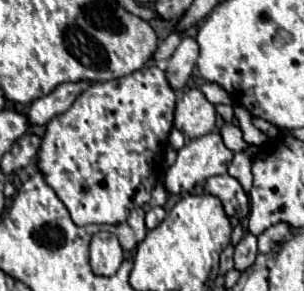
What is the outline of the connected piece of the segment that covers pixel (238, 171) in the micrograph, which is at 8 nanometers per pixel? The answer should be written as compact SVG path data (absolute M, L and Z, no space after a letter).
M248 146L248 148L240 150L240 152L236 152L230 166L228 166L228 174L232 178L236 178L246 192L250 192L250 188L252 188L250 166L252 166L252 156L254 154L256 154L256 146Z

